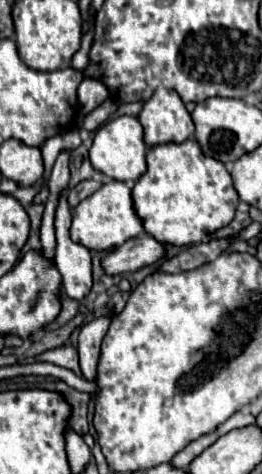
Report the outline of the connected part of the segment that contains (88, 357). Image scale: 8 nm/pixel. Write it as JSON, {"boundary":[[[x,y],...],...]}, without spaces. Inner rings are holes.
{"boundary":[[[109,310],[109,314],[105,314],[105,316],[99,316],[99,318],[87,322],[79,330],[77,352],[79,352],[79,364],[81,364],[81,372],[83,372],[85,380],[95,380],[95,376],[97,376],[101,342],[103,342],[103,336],[107,334],[111,318],[113,318],[113,310]]]}

